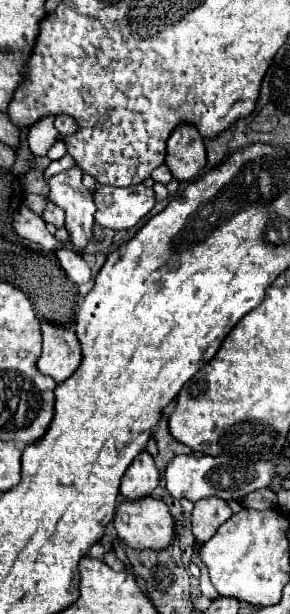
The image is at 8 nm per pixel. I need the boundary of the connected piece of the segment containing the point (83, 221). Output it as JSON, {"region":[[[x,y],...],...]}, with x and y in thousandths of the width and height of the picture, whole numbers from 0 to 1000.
{"region":[[[259,270],[231,280],[162,290],[162,303],[169,303],[162,326],[176,326],[190,336],[224,342],[231,378],[245,384],[259,407],[279,407],[300,397],[300,391],[314,388],[314,368],[328,362],[321,319],[279,300],[279,287],[286,280]]]}

